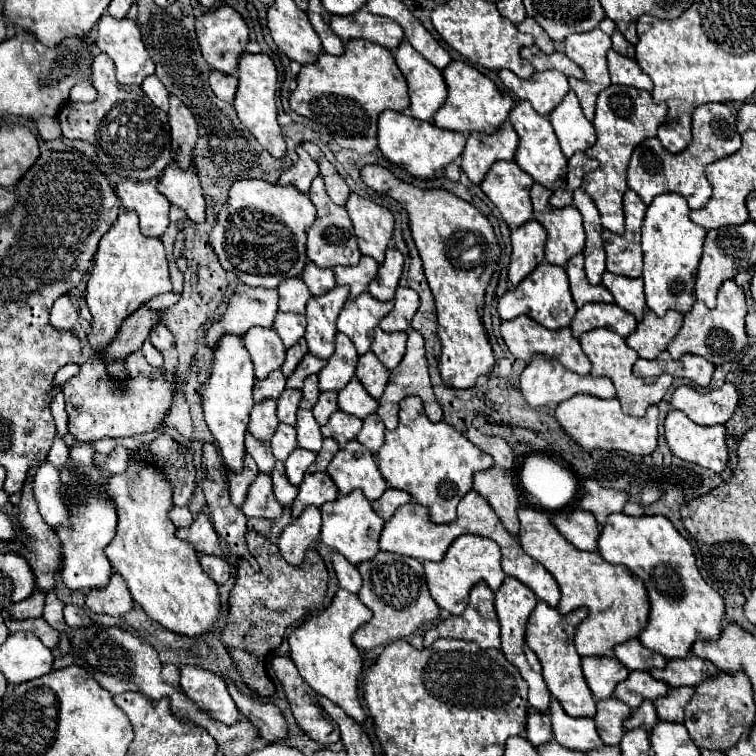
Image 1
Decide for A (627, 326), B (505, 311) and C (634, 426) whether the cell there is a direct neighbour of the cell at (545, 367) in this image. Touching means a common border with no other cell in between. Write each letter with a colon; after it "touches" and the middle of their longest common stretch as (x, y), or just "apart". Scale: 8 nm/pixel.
A: apart
B: apart
C: touches (585, 393)

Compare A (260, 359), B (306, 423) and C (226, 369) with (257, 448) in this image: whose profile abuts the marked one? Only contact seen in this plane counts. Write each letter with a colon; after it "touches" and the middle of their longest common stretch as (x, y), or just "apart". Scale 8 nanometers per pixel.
A: apart
B: apart
C: touches (244, 443)

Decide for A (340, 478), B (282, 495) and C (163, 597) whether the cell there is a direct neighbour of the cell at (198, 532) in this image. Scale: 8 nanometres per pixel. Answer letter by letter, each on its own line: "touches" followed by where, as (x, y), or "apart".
A: apart
B: apart
C: touches (187, 540)

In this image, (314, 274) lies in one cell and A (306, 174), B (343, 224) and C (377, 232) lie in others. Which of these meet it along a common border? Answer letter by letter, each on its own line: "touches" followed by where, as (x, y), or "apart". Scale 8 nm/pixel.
A: apart
B: touches (319, 265)
C: apart

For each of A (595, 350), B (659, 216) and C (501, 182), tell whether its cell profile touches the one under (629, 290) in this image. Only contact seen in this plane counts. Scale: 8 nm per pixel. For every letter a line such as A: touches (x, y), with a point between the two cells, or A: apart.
A: apart
B: touches (644, 292)
C: apart

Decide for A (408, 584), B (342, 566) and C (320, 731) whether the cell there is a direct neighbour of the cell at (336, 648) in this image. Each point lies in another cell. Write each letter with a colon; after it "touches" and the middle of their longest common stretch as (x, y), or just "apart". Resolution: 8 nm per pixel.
A: touches (361, 625)
B: touches (348, 590)
C: touches (302, 676)

